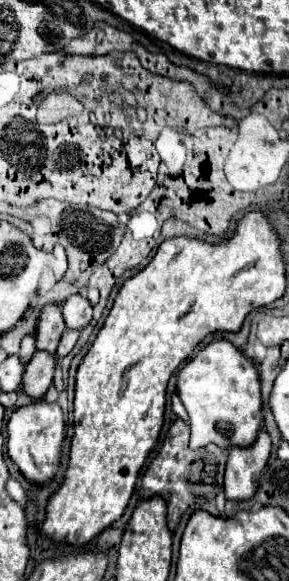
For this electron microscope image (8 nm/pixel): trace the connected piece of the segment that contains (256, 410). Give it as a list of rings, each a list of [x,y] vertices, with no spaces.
[[[225,338],[211,340],[195,358],[191,358],[177,374],[177,394],[189,414],[189,428],[191,428],[191,442],[193,450],[203,448],[207,444],[217,444],[219,448],[233,448],[233,446],[249,446],[257,432],[261,430],[261,380],[257,374],[255,364],[251,358],[235,348]]]

